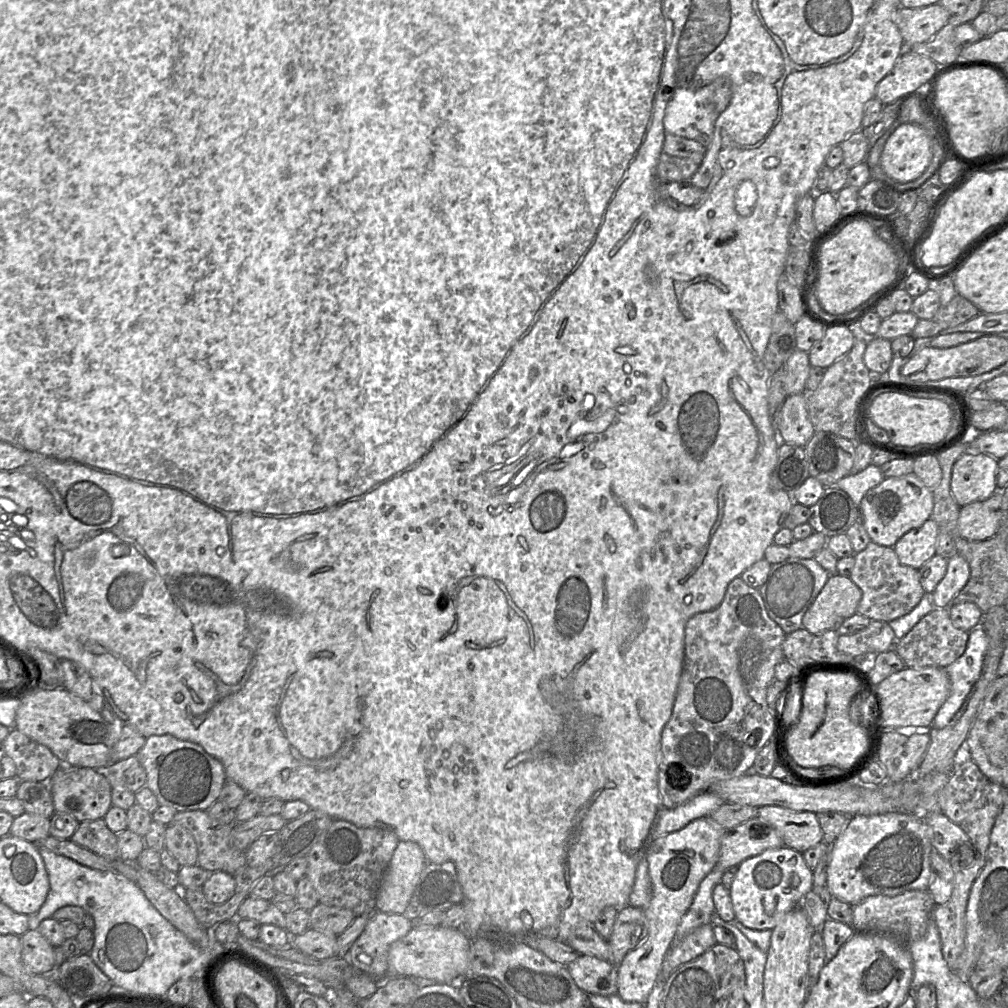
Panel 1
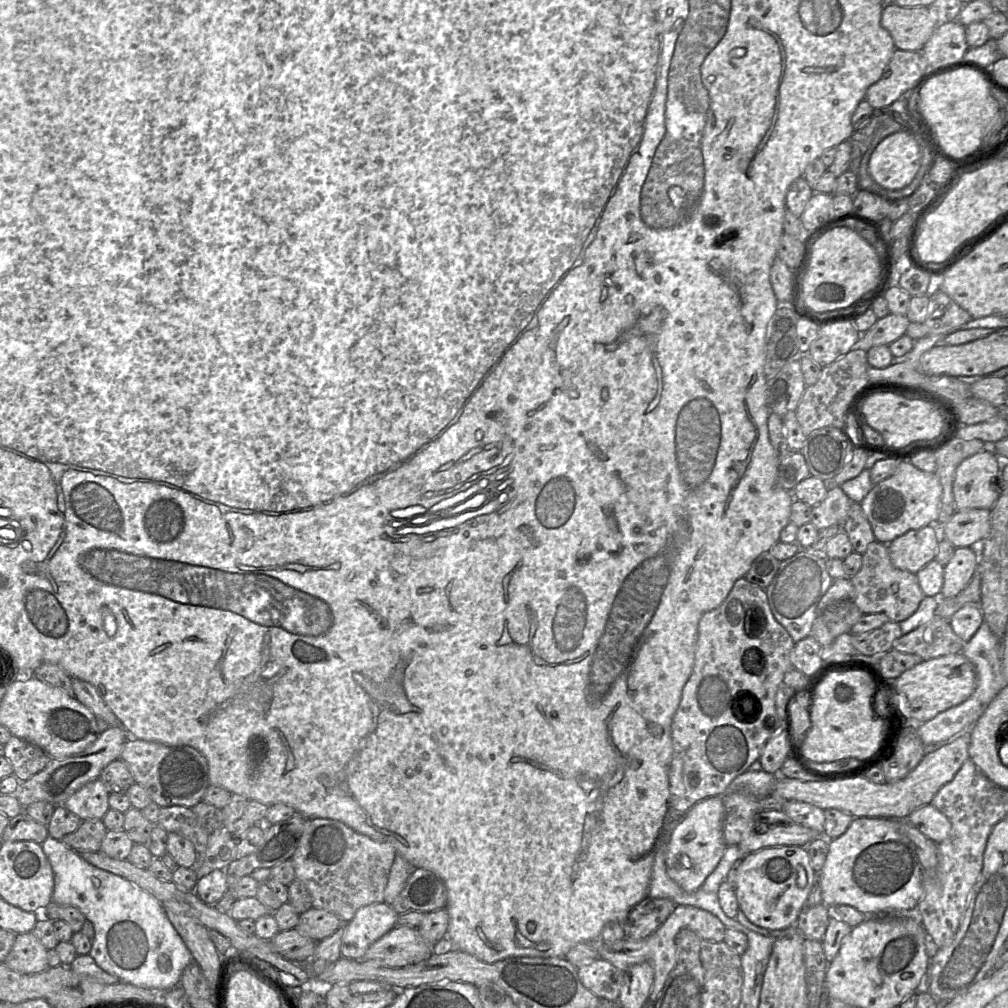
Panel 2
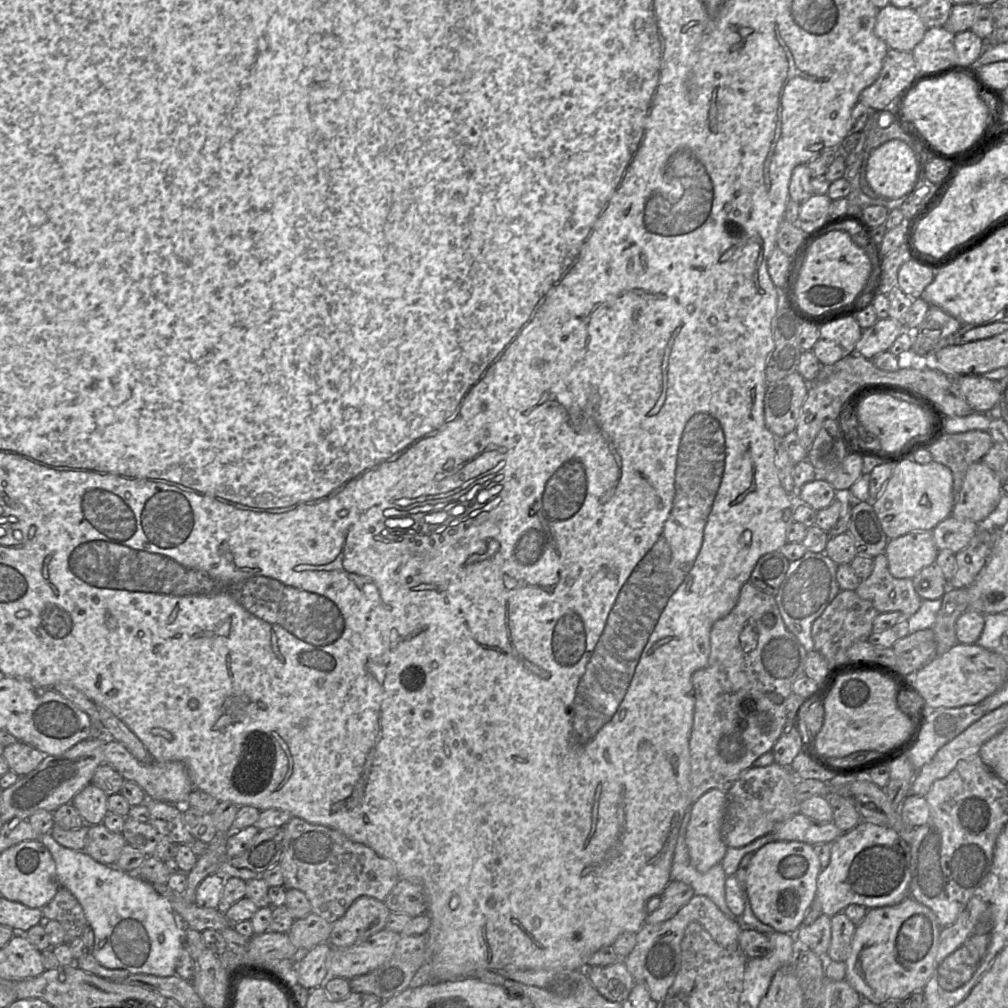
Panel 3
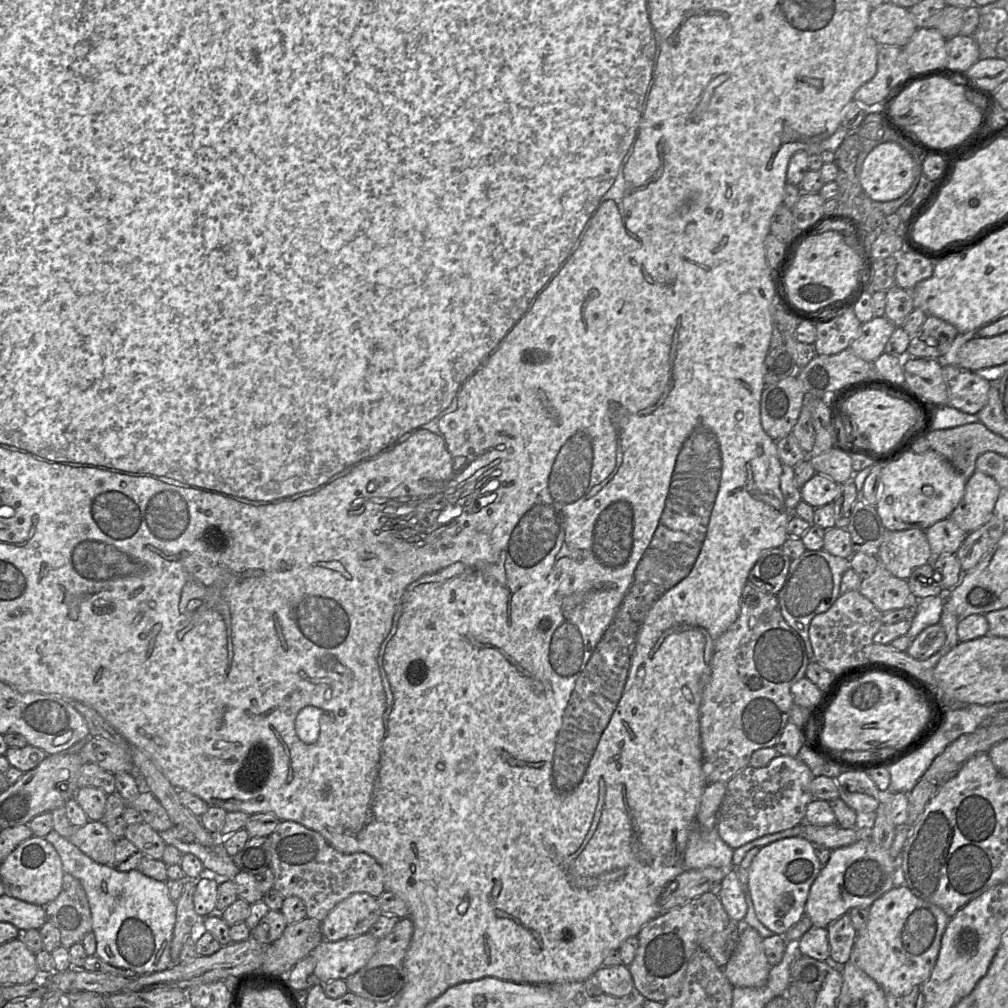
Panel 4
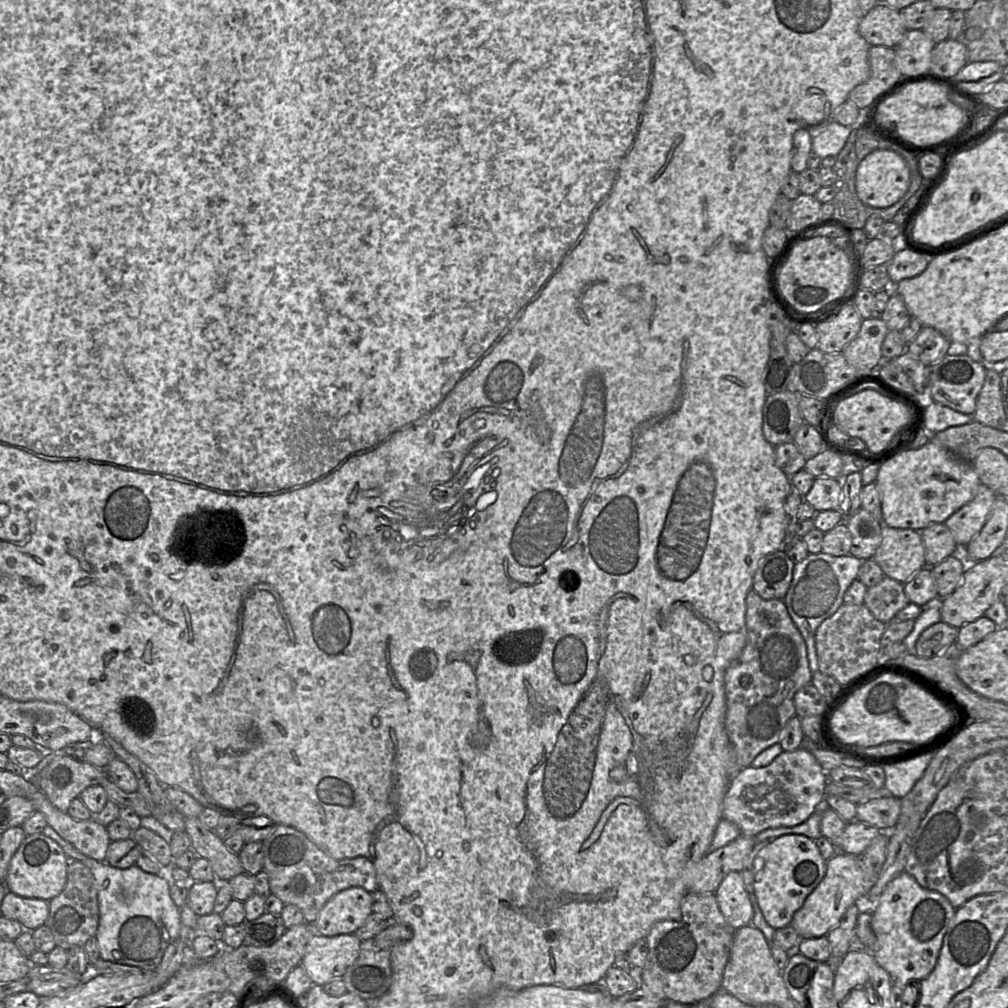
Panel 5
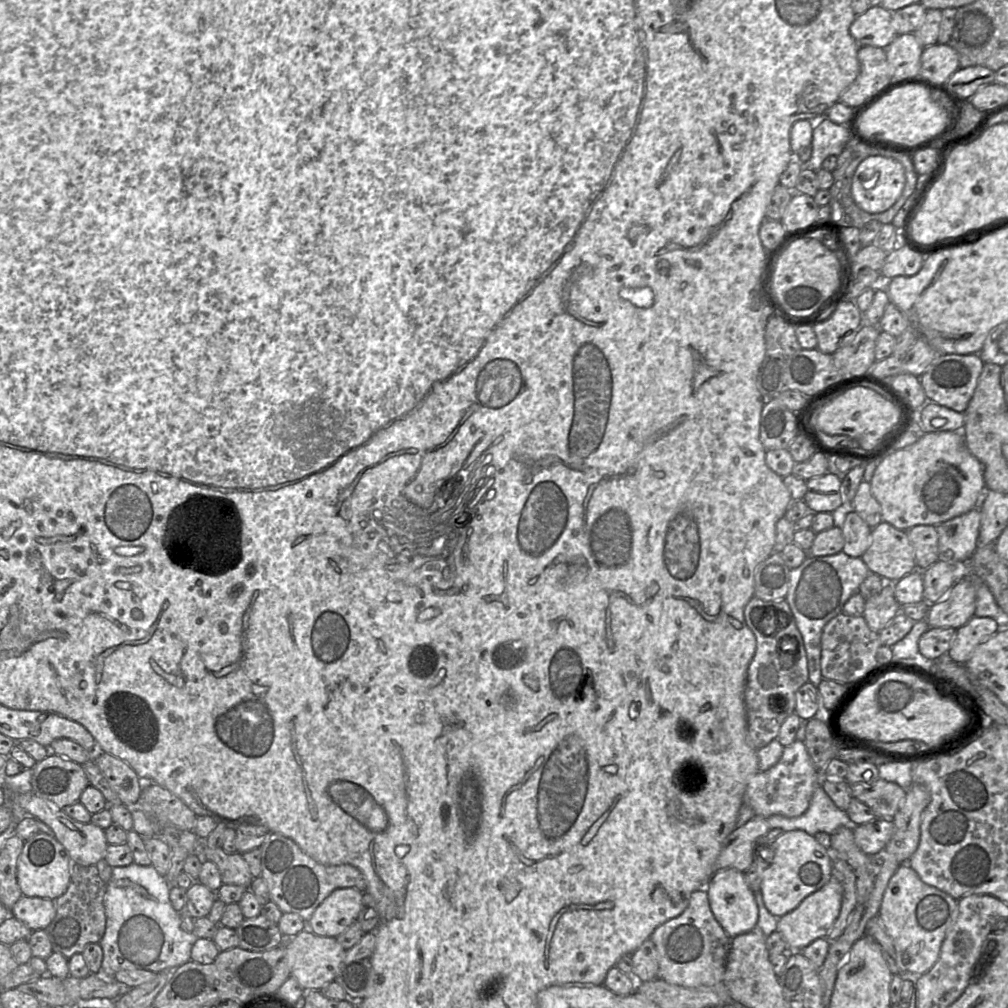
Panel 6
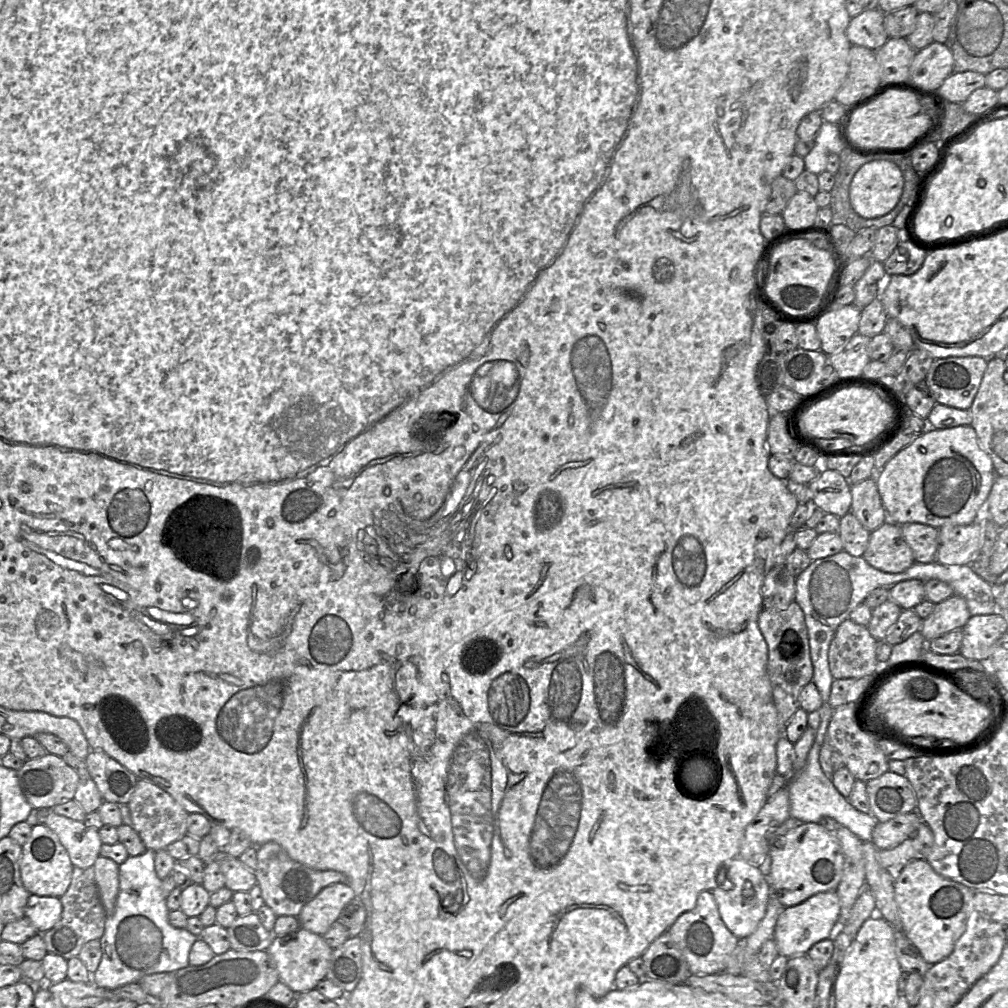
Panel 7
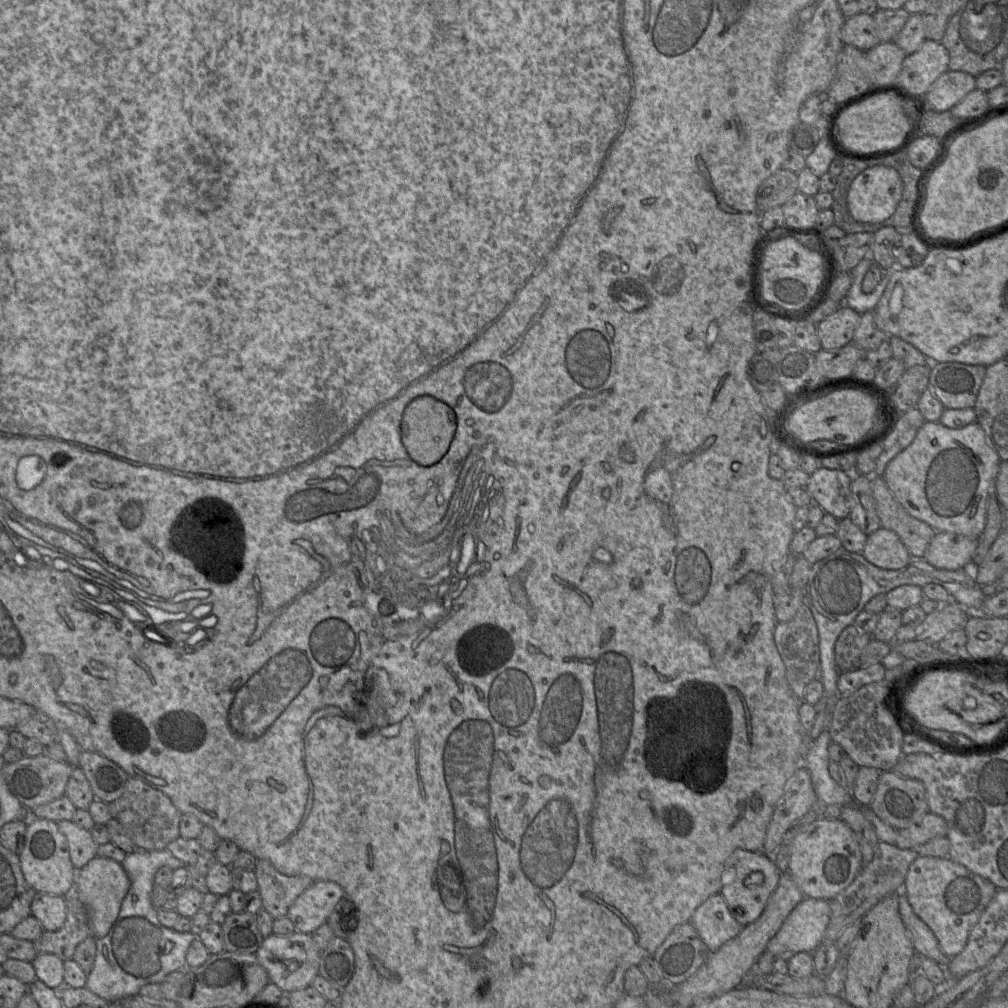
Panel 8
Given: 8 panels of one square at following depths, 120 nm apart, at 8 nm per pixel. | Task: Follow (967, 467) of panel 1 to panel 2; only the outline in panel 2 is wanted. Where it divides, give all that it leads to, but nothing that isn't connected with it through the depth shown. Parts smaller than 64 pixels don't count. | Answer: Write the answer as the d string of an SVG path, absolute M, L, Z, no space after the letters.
M987 447L964 459L956 469L953 495L957 510L988 509L1000 495L1003 461Z

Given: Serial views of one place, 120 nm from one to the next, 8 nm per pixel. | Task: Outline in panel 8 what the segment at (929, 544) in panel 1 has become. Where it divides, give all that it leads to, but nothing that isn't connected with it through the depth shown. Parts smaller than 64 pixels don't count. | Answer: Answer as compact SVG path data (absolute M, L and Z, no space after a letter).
M884 527L868 535L862 555L873 565L886 570L901 569L912 559L900 537Z

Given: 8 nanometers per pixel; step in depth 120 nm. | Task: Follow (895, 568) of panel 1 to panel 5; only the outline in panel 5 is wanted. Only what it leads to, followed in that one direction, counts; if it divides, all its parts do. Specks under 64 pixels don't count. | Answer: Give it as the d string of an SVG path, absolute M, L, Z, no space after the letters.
M885 576L875 586L867 588L864 605L879 621L888 624L909 604L904 584Z

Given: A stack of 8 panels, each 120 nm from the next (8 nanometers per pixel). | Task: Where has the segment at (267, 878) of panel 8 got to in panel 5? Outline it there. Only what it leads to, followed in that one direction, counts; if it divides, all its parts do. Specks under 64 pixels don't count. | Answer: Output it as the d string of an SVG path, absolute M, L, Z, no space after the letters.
M277 824L274 832L264 841L264 868L269 877L270 891L277 896L284 904L298 906L308 924L313 924L322 907L338 892L350 887L362 887L370 894L379 889L377 873L373 863L366 857L334 859L316 846L301 831L283 824Z

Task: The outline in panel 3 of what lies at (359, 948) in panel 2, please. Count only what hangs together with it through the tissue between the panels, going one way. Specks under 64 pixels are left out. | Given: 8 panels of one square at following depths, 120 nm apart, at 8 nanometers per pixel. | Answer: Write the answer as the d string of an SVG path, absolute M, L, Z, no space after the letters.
M361 896L342 917L332 923L328 942L333 948L339 948L364 941L385 928L389 914L384 901Z

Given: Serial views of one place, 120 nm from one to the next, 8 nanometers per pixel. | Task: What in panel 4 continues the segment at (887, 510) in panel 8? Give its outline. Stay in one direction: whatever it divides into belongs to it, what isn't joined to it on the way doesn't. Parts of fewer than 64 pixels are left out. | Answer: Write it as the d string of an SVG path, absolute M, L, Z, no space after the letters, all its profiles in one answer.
M950 518L935 523L925 533L933 559L940 555L956 554L968 534Z

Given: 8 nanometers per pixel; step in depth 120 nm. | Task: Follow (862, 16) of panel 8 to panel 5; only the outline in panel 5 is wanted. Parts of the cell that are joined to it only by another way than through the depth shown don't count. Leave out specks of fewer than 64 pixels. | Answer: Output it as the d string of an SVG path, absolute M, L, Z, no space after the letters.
M878 2L864 14L858 31L870 46L895 48L907 32L900 13L885 4Z

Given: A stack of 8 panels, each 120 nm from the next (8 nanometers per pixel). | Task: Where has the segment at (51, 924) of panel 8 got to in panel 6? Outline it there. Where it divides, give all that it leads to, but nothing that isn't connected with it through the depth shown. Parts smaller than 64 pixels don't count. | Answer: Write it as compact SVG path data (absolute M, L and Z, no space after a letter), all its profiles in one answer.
M22 896L11 910L11 915L31 931L45 930L55 913L54 900L26 896Z

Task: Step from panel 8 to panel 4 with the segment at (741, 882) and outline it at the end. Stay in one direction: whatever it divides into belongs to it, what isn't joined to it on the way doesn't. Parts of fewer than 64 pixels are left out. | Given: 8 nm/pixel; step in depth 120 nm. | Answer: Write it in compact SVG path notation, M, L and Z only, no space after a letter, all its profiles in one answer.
M735 868L721 881L717 889L717 895L729 917L738 923L742 923L747 913L747 903Z

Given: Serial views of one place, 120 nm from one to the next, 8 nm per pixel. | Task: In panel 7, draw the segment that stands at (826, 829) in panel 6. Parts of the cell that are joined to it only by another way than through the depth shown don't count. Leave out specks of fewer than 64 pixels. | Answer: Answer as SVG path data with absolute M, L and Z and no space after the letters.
M824 703L819 709L821 722L816 730L815 740L807 756L804 767L789 777L786 786L789 792L790 818L800 820L802 823L819 823L824 817L836 820L841 826L848 828L862 841L871 841L872 832L877 820L872 814L862 813L856 810L848 800L843 797L835 788L831 779L826 777L819 763L819 752L826 743L827 732L830 720L833 715L833 708Z

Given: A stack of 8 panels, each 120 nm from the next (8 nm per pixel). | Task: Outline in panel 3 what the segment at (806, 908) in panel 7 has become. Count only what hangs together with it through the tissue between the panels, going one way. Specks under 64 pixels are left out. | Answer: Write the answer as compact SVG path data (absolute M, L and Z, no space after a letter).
M860 822L831 843L830 860L816 880L816 897L822 914L832 917L850 904L867 910L893 906L909 896L910 848L895 830Z

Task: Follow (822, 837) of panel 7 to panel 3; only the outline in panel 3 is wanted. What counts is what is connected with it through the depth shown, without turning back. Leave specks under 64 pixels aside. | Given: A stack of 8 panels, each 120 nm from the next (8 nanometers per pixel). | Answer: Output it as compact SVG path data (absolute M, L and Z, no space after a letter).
M775 841L755 851L746 879L746 894L754 916L776 932L794 935L816 896L816 880L821 870L813 845Z

